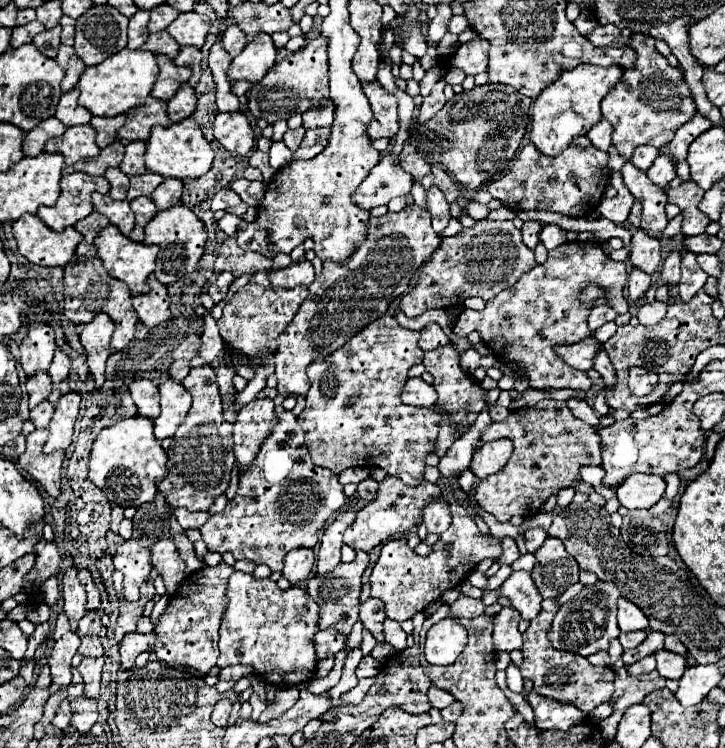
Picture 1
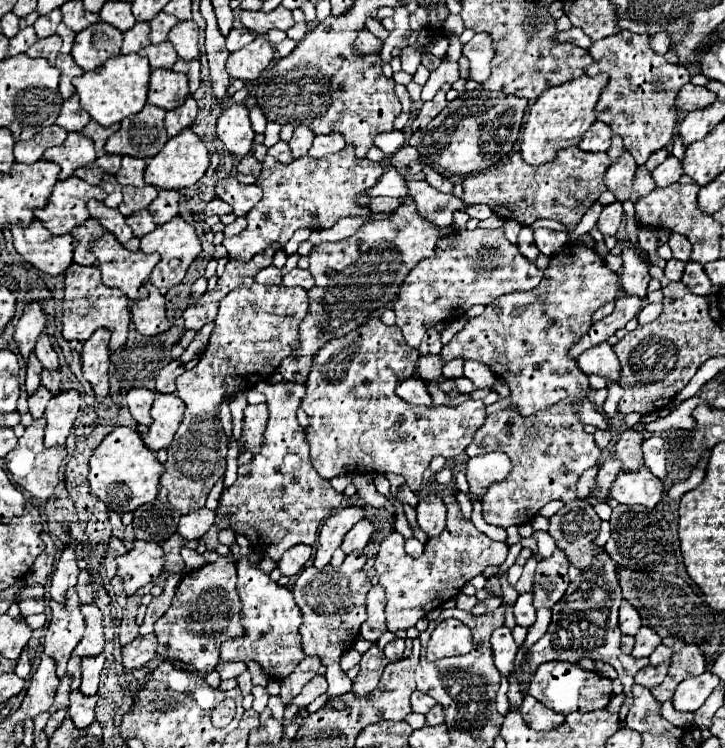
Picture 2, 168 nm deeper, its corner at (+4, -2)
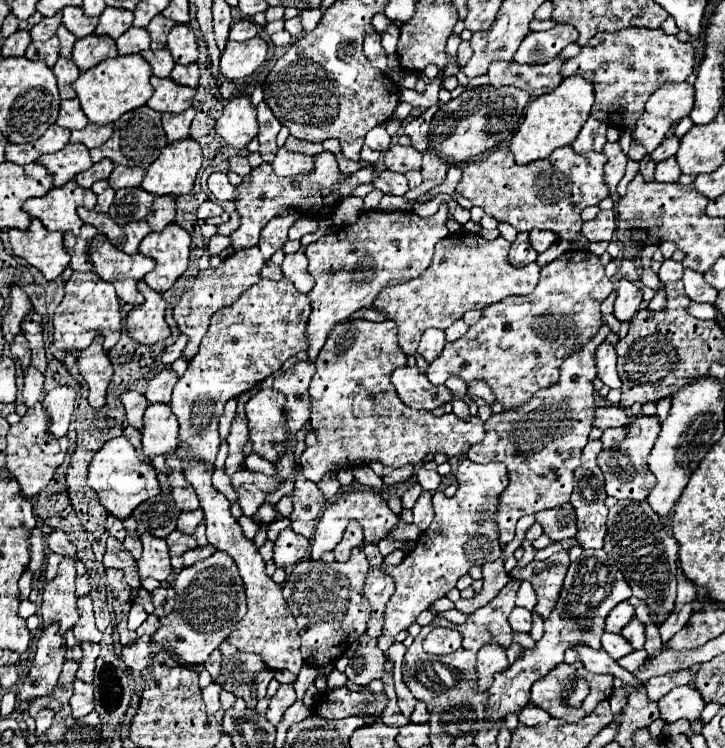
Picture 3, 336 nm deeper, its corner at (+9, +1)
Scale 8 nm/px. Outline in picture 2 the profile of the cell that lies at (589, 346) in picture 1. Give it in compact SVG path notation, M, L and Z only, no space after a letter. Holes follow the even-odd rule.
M600 343L600 345L586 349L584 353L580 353L576 363L578 363L580 371L584 371L584 373L596 373L596 375L618 381L620 363L618 363L618 357L610 343Z

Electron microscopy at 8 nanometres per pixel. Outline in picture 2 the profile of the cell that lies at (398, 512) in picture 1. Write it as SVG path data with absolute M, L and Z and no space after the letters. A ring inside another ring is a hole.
M362 519L358 521L344 537L342 541L342 551L348 555L348 553L354 553L354 551L362 551L368 541L372 539L372 535L376 533L376 525L370 521L370 519Z

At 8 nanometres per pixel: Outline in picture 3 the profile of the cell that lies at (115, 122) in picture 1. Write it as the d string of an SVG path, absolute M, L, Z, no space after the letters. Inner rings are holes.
M87 124L85 130L75 130L71 132L71 142L79 142L85 144L89 150L101 146L103 142L109 140L113 132L113 124L105 124L105 126L95 126L95 124Z

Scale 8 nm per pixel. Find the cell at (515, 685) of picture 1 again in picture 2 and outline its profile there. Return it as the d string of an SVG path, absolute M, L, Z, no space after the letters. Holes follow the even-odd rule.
M524 695L520 713L522 713L524 721L528 723L528 727L534 729L534 731L552 731L552 729L558 729L562 725L562 721L566 719L562 713L550 711L548 707L544 707L540 701L536 701L530 695Z

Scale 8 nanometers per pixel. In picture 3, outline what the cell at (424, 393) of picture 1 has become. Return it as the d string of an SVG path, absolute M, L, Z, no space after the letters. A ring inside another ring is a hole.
M403 366L391 376L399 398L415 410L435 410L451 402L451 390L447 386L433 386L419 368Z

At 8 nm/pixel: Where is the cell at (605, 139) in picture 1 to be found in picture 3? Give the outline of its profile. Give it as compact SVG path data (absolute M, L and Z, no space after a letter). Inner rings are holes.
M591 116L585 122L585 126L581 128L581 134L577 136L577 140L571 146L577 154L585 154L585 152L591 152L591 150L601 152L605 142L607 142L605 134L607 134L607 124Z

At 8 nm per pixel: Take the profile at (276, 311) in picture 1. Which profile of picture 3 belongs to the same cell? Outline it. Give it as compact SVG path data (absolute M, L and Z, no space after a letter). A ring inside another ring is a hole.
M287 278L275 280L261 280L259 284L251 286L241 298L225 308L219 310L209 324L209 330L201 342L197 356L189 362L187 372L177 380L171 400L171 410L179 420L179 448L173 456L167 456L167 464L171 466L169 484L171 494L181 510L197 510L197 494L185 478L181 478L181 450L185 454L193 454L197 458L205 458L207 462L215 462L219 450L219 416L223 414L223 406L227 400L237 398L241 392L251 390L267 376L275 374L283 362L295 356L301 350L309 348L307 342L307 322L311 314L311 302L305 294L301 294L293 282Z

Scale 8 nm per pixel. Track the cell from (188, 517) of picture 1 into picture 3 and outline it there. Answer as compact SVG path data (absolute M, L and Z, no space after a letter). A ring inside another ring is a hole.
M201 508L199 510L193 510L193 512L181 512L181 516L177 520L177 530L179 532L185 532L185 534L195 534L195 528L197 528L197 524L201 520L203 520Z

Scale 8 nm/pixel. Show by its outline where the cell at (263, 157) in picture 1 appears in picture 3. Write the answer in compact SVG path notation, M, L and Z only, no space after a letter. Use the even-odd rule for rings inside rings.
M233 156L233 158L229 158L229 164L231 164L231 170L233 170L235 174L239 174L239 176L245 176L245 174L251 172L251 166L249 166L247 158L243 158L243 156Z

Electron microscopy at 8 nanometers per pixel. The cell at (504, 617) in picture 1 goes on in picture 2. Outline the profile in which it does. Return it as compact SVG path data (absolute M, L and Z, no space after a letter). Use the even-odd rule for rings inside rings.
M506 625L494 629L492 633L492 653L494 653L494 663L502 675L508 675L514 671L514 659L518 653L518 645L512 639L512 633Z

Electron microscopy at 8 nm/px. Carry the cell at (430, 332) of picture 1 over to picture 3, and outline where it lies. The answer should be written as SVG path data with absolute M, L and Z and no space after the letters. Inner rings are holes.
M429 328L429 330L425 330L417 352L419 352L427 362L433 362L433 360L443 352L445 344L447 344L445 332L441 332L441 330L437 330L437 328Z

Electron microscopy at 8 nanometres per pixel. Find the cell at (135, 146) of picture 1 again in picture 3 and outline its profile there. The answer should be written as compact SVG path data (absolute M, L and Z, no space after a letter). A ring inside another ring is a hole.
M115 166L115 170L111 172L109 176L109 186L113 190L119 190L119 188L135 188L135 186L141 186L141 180L145 176L145 170L141 168L125 168L125 166Z

